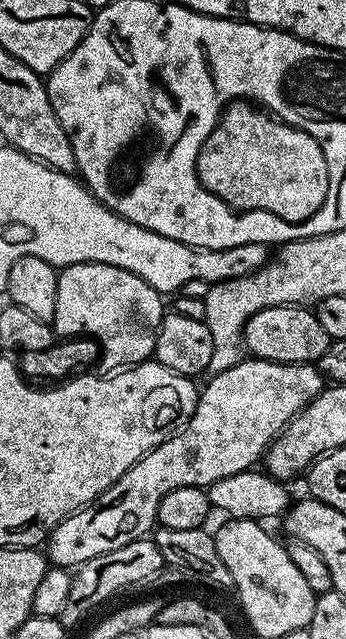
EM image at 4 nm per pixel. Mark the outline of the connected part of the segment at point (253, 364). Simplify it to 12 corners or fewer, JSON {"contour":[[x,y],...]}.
{"contour":[[242,359],[47,538],[54,566],[119,551],[163,495],[252,470],[327,385]]}

